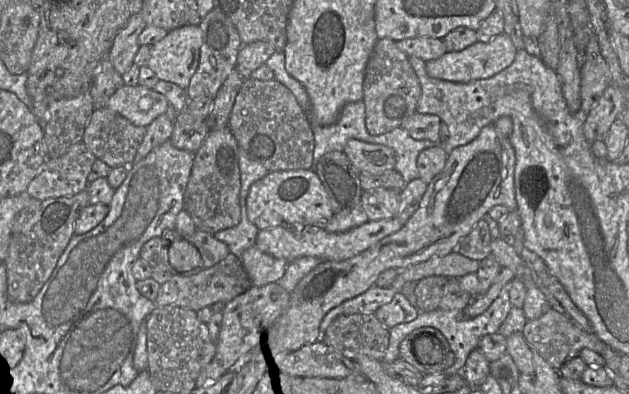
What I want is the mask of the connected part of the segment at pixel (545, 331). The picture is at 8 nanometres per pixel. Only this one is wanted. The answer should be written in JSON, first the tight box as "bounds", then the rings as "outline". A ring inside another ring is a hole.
{"bounds":[521,309,606,372],"outline":[[[549,309],[537,319],[528,320],[521,333],[531,350],[537,351],[557,372],[567,359],[578,356],[584,348],[598,354],[606,348],[606,344],[593,331],[582,330],[567,317],[553,309]]]}

